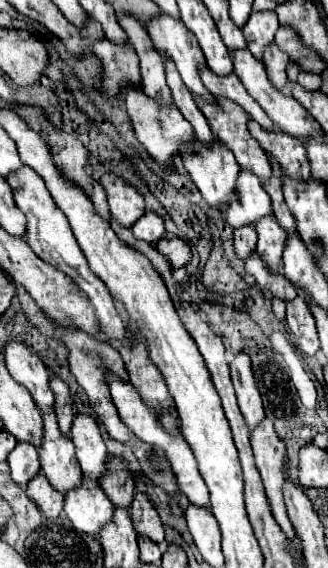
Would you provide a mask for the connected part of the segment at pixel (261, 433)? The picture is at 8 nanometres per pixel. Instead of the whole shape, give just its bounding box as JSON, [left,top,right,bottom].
[251,420,295,540]

